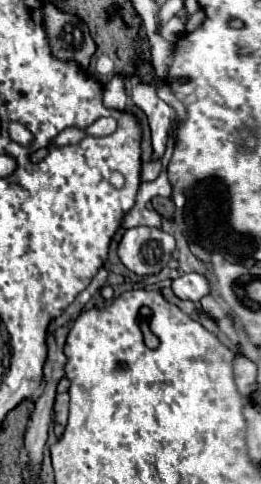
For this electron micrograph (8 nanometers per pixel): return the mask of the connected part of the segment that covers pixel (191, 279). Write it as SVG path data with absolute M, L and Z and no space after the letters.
M197 273L181 275L172 282L171 289L179 299L191 299L191 301L199 301L201 297L209 295L207 279Z

